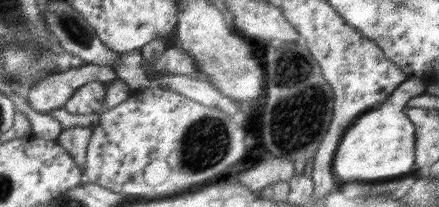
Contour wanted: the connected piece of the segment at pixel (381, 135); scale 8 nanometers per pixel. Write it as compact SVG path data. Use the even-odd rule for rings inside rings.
M384 100L354 120L351 128L343 134L332 161L333 174L341 182L363 182L405 174L416 163L413 160L413 154L416 154L415 135L416 130L413 130L406 110L399 110L397 104Z

